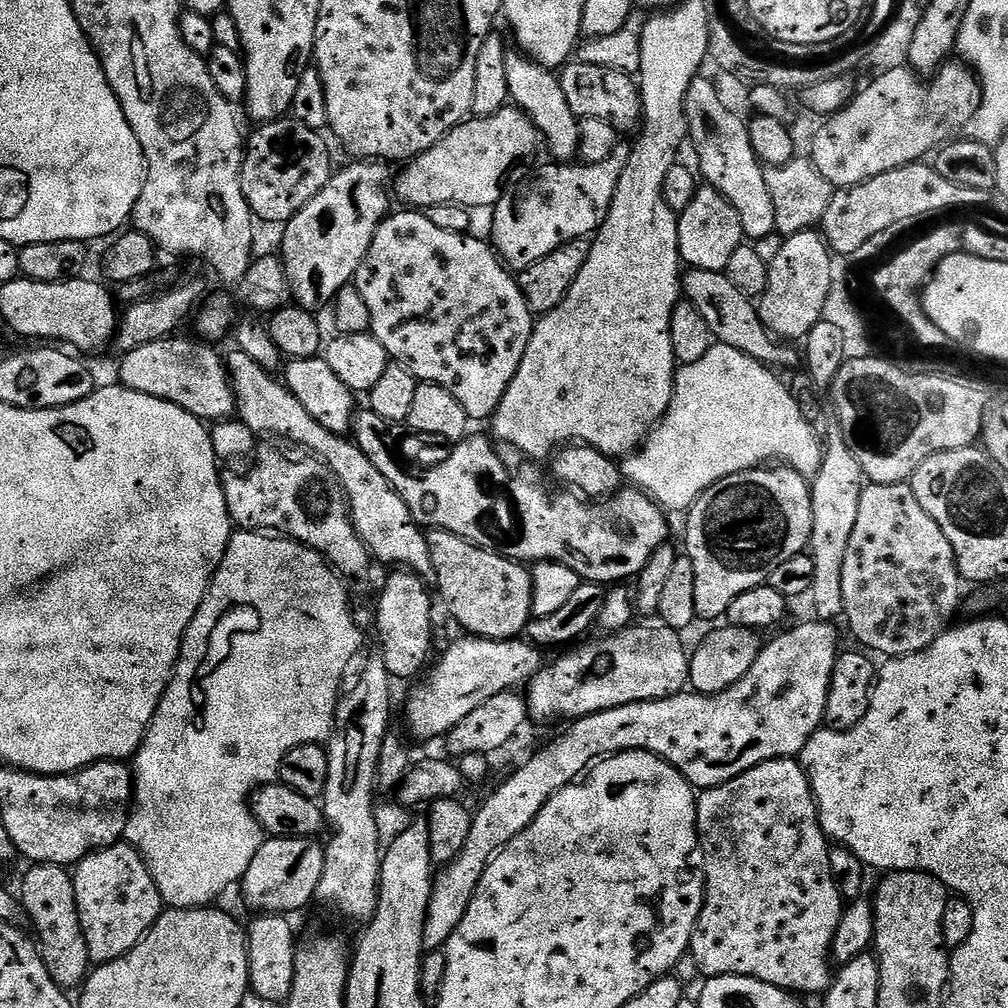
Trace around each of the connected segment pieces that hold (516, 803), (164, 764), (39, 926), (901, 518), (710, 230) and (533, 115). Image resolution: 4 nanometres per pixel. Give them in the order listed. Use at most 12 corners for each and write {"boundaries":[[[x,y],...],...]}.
{"boundaries":[[[835,623],[796,624],[734,686],[571,721],[475,809],[435,873],[443,949],[486,866],[597,762],[649,752],[722,786],[820,731]],[[233,531],[131,765],[165,905],[243,881],[246,797],[323,745],[339,571]],[[32,864],[18,899],[50,978],[90,975],[72,872]],[[865,483],[842,616],[884,658],[955,621],[962,577],[911,483]],[[704,186],[679,213],[680,258],[724,272],[745,243],[738,211]],[[519,50],[506,58],[510,100],[553,161],[580,150],[580,120],[559,75]]]}

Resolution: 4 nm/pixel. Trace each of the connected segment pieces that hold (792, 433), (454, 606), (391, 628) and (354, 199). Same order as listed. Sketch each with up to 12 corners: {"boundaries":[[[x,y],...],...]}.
{"boundaries":[[[713,343],[621,477],[669,513],[822,440],[767,364]],[[444,529],[427,533],[451,616],[511,640],[533,617],[525,565]],[[416,573],[376,600],[378,655],[400,681],[433,655],[432,600]],[[352,162],[283,225],[292,300],[355,281],[390,214],[384,162]]]}

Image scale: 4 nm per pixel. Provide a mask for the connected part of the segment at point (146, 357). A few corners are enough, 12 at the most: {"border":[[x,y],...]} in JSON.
{"border":[[196,338],[123,353],[119,383],[205,422],[235,417],[225,357]]}

